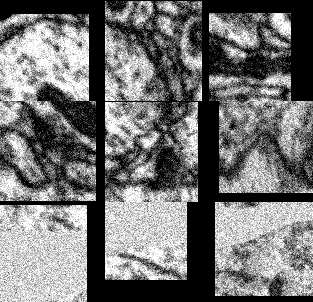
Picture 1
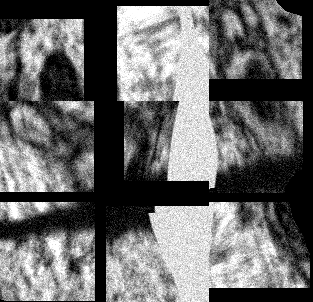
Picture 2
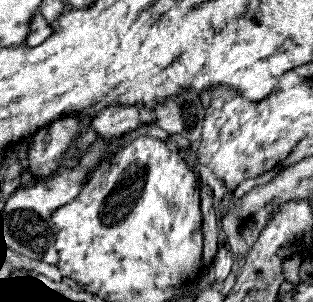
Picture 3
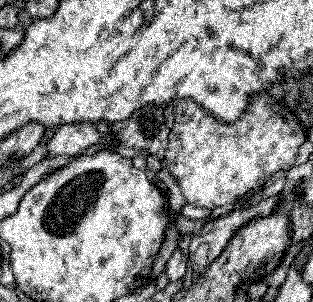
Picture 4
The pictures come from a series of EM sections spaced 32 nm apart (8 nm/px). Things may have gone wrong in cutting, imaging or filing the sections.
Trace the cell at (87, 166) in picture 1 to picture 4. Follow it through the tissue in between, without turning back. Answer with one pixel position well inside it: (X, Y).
(72, 140)

